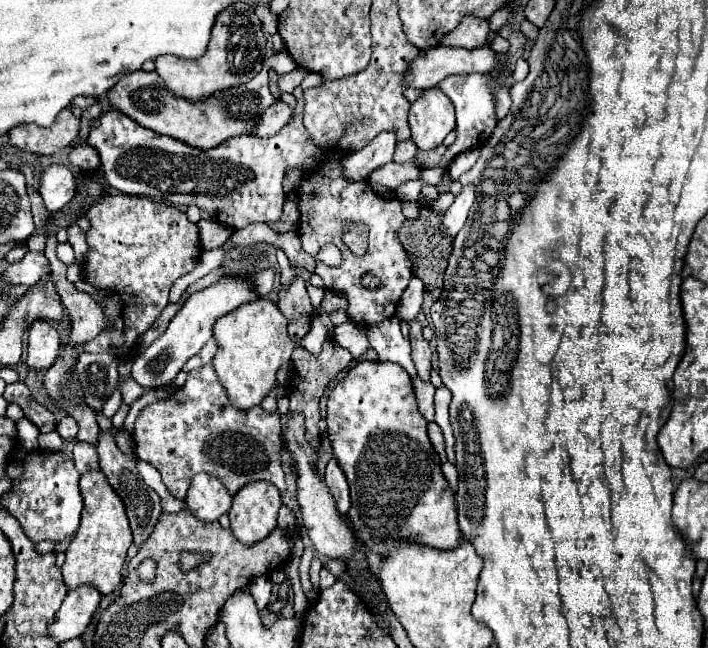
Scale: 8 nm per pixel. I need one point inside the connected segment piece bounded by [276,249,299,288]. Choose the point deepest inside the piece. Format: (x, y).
(286, 274)

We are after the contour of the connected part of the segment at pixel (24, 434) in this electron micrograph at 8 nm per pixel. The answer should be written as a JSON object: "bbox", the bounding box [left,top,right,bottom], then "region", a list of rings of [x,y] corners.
{"bbox":[16,419,40,451],"region":[[[20,419],[18,423],[16,423],[16,429],[18,429],[18,439],[20,439],[20,443],[28,449],[28,451],[36,451],[36,449],[40,449],[38,447],[38,435],[40,435],[40,431],[38,431],[38,427],[30,421],[30,419]]]}

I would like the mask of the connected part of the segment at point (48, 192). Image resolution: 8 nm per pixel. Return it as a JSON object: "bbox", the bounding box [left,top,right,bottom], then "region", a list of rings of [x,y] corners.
{"bbox":[38,165,76,213],"region":[[[50,165],[42,175],[38,191],[44,199],[46,209],[54,213],[68,205],[76,195],[76,179],[66,165]]]}

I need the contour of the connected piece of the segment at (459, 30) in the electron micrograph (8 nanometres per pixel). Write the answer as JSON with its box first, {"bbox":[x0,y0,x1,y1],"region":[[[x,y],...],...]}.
{"bbox":[442,15,488,49],"region":[[[468,15],[462,19],[462,23],[456,27],[456,31],[450,31],[442,39],[442,45],[474,49],[474,47],[482,47],[486,43],[486,35],[488,35],[488,21]]]}

